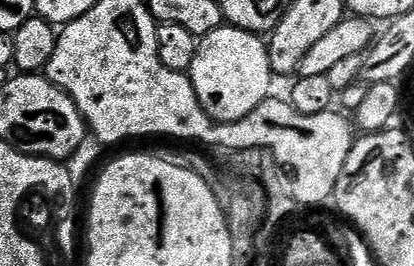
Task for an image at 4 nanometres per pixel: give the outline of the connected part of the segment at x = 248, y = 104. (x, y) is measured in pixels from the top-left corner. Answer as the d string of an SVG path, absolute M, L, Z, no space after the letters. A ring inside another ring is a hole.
M223 23L219 29L199 40L196 59L192 59L188 76L200 107L204 107L213 121L236 123L244 119L244 115L252 115L252 111L271 96L272 74L267 42L257 33Z

